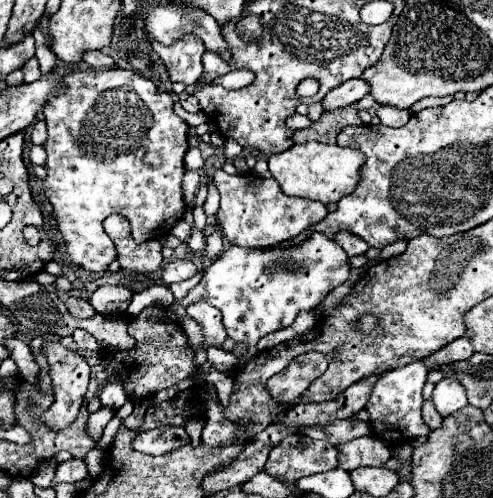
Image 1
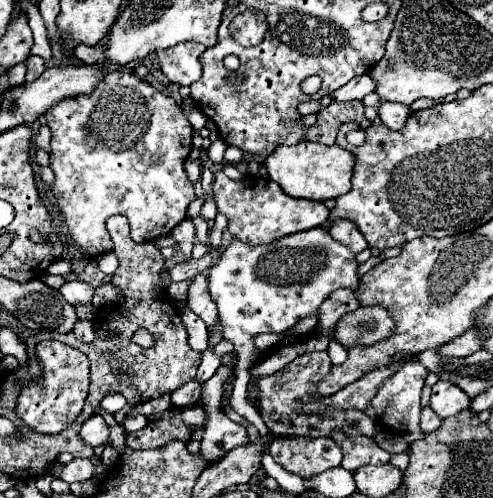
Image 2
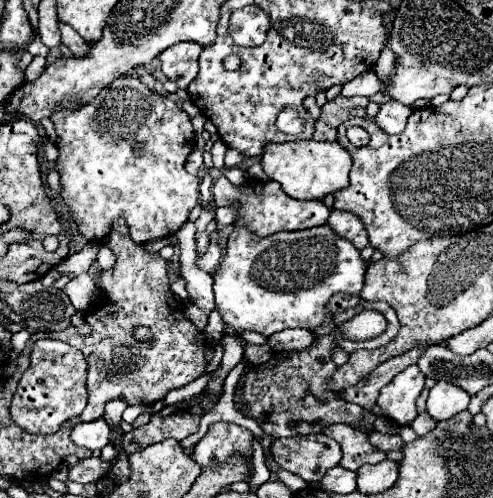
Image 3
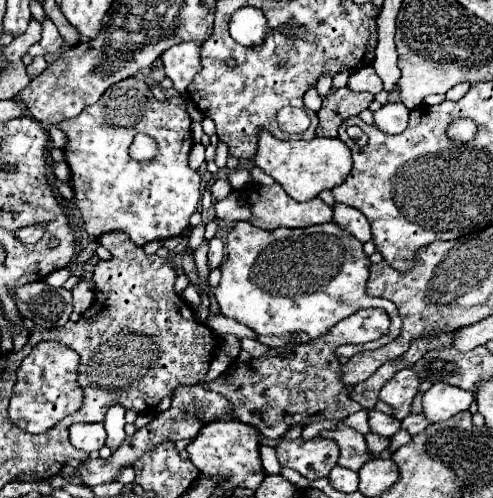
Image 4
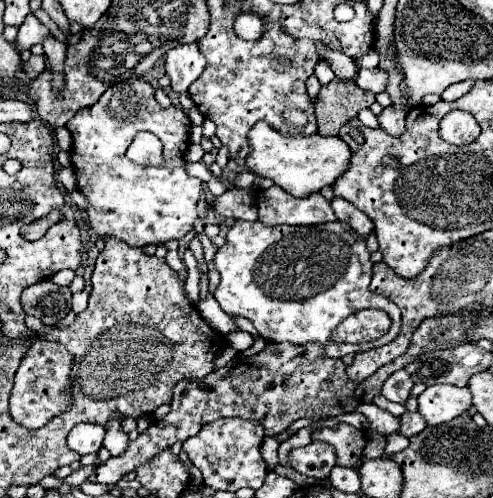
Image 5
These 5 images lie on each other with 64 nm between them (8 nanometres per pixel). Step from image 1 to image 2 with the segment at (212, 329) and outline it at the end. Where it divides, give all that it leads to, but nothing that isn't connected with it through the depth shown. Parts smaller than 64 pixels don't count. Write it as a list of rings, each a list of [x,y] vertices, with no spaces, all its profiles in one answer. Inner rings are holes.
[[[198,274],[192,278],[192,286],[188,290],[188,302],[186,306],[204,320],[206,328],[212,330],[218,322],[218,308],[216,304],[212,304],[212,298],[208,296],[208,288],[206,288],[206,274]]]

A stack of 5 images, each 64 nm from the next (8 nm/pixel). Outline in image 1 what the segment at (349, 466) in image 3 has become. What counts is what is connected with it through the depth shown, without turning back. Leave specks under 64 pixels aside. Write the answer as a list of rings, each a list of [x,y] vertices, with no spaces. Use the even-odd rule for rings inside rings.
[[[362,436],[338,448],[338,466],[352,472],[360,466],[382,466],[392,458],[392,450],[374,436]]]

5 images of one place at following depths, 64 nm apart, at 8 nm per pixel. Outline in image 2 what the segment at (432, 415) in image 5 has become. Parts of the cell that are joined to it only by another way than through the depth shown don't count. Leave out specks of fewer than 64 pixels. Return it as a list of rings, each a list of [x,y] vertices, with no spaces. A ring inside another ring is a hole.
[[[438,380],[438,382],[432,386],[430,406],[432,406],[432,410],[444,420],[444,418],[454,416],[454,414],[458,414],[460,410],[468,408],[468,406],[470,406],[470,400],[468,400],[466,392],[462,392],[456,384]]]

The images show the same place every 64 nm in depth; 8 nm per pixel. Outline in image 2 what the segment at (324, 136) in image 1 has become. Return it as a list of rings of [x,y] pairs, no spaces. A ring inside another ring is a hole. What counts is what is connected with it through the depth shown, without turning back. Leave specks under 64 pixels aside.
[[[354,100],[354,102],[348,102],[348,104],[332,102],[328,108],[320,110],[316,124],[306,130],[302,140],[332,146],[334,140],[336,140],[338,128],[344,122],[356,122],[356,124],[360,124],[360,128],[366,128],[370,124],[364,116],[364,104],[360,100]]]

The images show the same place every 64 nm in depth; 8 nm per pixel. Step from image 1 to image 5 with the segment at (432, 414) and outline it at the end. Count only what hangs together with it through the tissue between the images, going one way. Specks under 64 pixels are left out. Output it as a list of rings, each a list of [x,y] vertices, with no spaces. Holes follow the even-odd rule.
[[[404,412],[402,414],[402,428],[400,428],[400,434],[402,436],[414,436],[418,432],[422,432],[426,428],[426,420],[418,414],[418,412]]]

